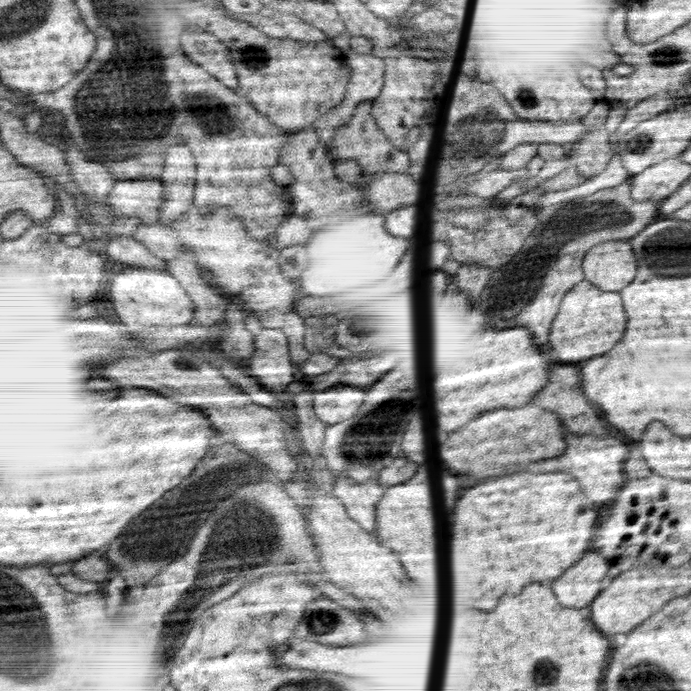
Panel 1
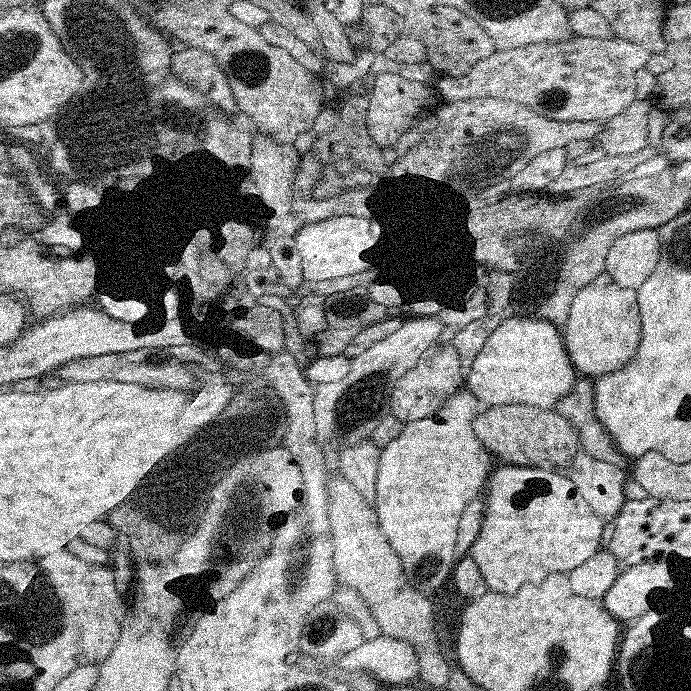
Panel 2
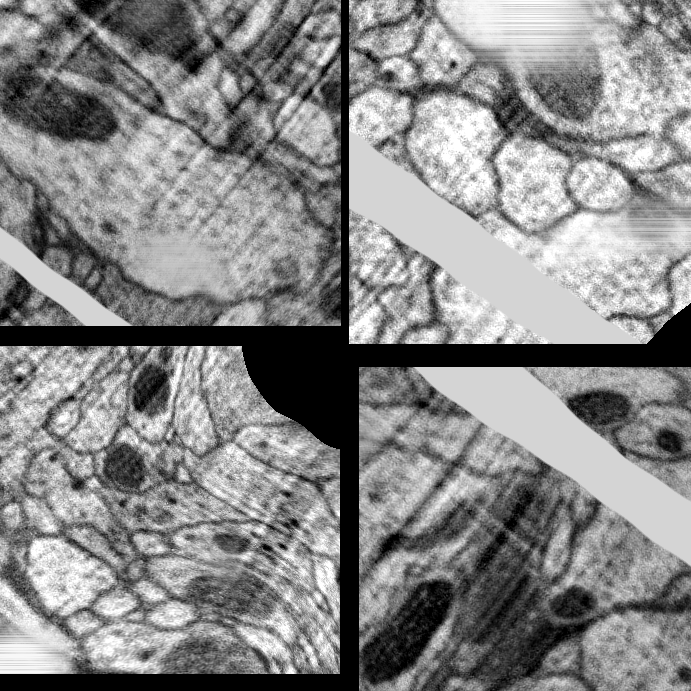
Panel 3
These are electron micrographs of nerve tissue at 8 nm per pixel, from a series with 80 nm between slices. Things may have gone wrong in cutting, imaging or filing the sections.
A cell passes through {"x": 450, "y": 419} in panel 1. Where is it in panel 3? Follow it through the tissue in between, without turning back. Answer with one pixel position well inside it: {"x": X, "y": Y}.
{"x": 452, "y": 143}

